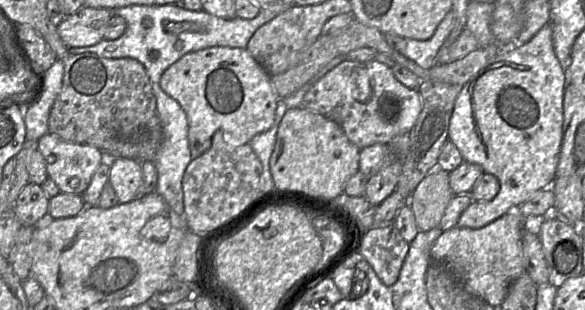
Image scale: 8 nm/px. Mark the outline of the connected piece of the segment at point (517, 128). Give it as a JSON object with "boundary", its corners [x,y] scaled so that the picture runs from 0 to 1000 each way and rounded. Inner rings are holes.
{"boundary":[[[940,74],[926,94],[901,139],[870,152],[865,168],[850,184],[850,197],[832,213],[798,265],[786,290],[776,339],[776,355],[768,403],[768,452],[778,468],[793,523],[819,532],[826,558],[846,568],[855,590],[855,613],[848,635],[838,648],[809,648],[788,694],[779,732],[797,732],[805,739],[824,735],[860,694],[879,681],[892,655],[903,645],[911,626],[923,613],[938,606],[949,574],[950,545],[956,523],[961,445],[962,445],[962,319],[964,294],[969,277],[969,232],[954,197],[944,139],[944,90]]]}

